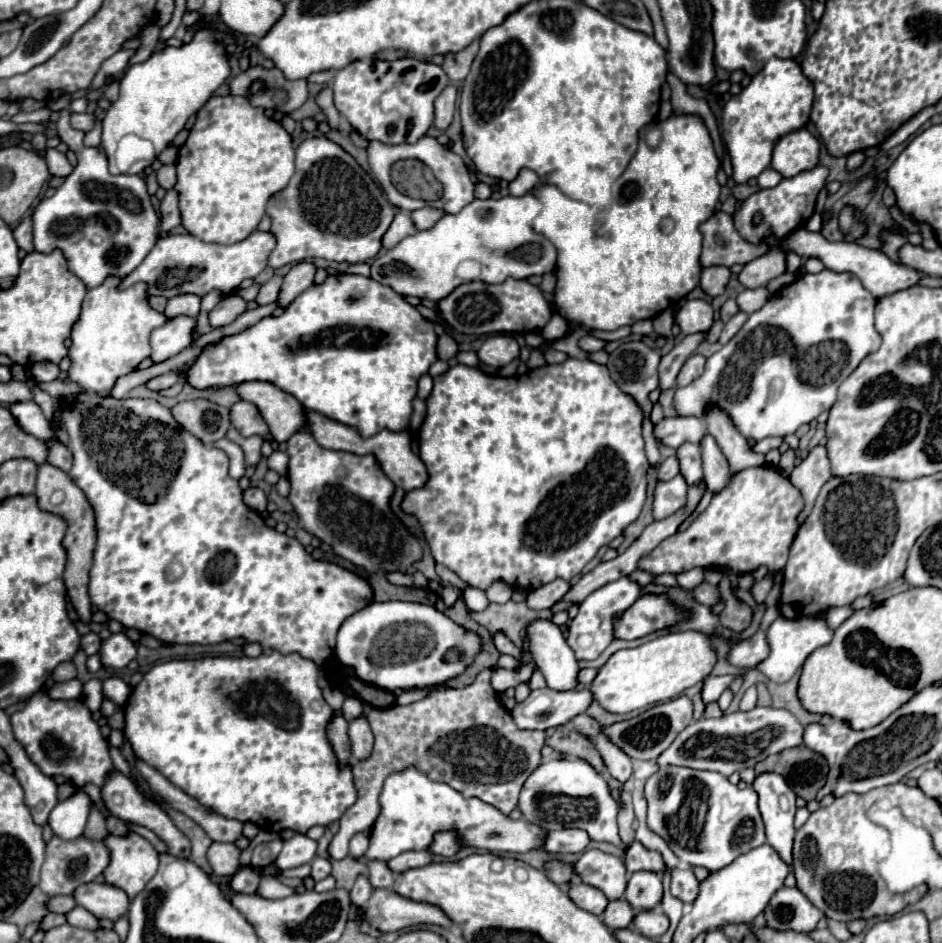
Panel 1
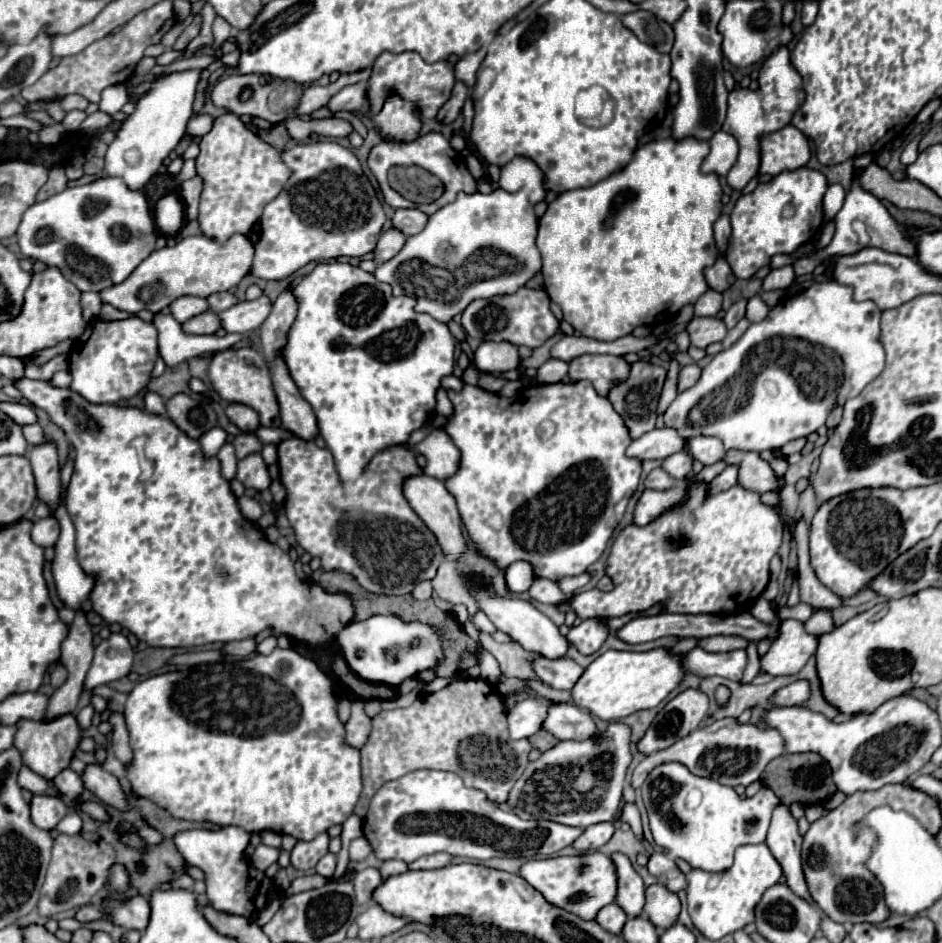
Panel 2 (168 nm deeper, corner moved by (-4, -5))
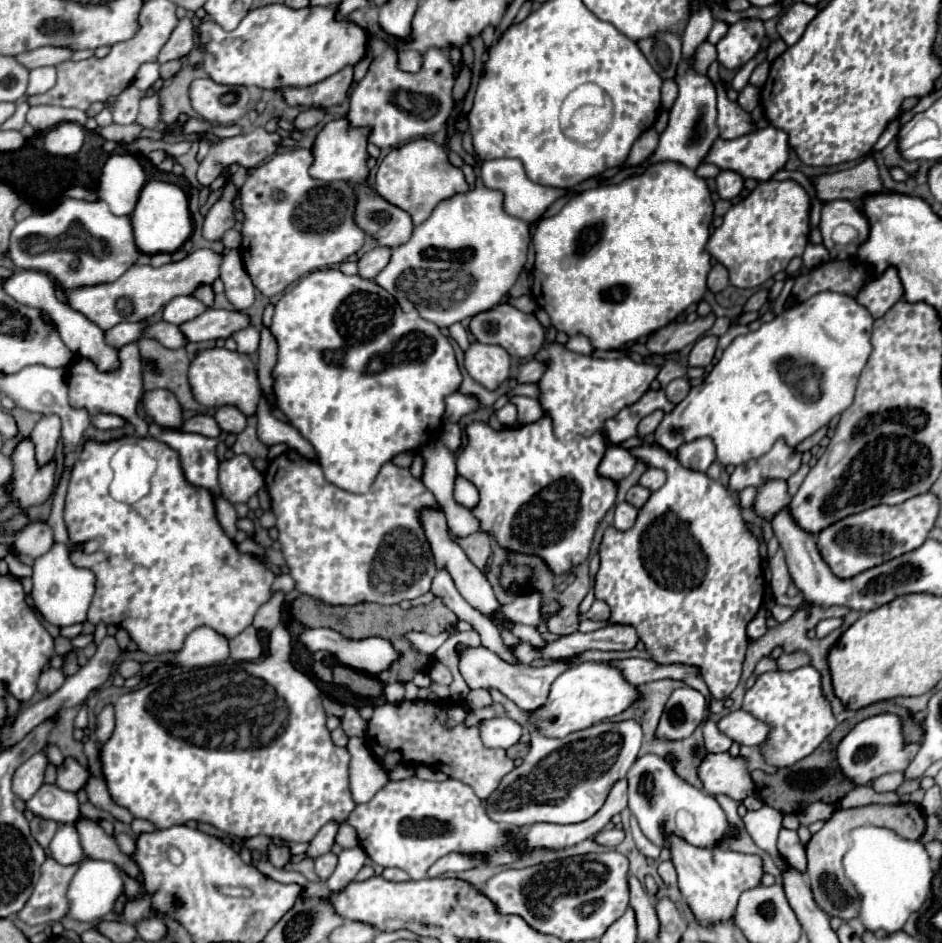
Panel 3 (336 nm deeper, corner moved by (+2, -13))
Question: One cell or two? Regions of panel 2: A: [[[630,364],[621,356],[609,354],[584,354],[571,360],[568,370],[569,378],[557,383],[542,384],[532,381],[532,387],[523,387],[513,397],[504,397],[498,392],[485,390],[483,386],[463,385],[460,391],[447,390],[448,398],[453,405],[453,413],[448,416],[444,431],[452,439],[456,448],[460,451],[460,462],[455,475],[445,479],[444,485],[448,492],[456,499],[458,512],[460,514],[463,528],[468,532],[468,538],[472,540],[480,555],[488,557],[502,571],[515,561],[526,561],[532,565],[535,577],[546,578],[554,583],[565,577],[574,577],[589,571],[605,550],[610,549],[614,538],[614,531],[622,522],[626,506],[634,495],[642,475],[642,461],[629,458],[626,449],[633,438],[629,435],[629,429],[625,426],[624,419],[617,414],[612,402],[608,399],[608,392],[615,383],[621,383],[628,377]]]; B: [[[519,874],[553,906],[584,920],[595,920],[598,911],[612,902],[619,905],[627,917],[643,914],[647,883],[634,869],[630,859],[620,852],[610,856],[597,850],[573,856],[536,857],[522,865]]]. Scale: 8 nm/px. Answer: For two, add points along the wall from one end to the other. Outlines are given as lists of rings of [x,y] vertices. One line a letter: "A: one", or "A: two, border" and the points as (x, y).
A: two, border (568, 379), (575, 381), (585, 378), (597, 392), (606, 396)
B: two, border (609, 856), (614, 865), (616, 877), (615, 901)

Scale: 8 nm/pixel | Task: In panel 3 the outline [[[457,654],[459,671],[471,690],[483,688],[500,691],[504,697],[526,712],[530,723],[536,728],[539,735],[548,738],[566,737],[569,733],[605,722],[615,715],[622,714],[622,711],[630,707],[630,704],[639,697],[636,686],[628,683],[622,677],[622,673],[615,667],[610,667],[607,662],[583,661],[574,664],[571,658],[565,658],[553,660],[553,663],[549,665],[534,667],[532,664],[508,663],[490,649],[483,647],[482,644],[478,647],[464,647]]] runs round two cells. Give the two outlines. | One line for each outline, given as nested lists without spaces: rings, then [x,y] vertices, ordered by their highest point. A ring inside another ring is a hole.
[[[482,644],[478,647],[464,647],[457,654],[459,671],[471,690],[496,689],[525,712],[538,710],[538,707],[544,706],[554,679],[575,665],[571,658],[553,660],[553,663],[542,667],[508,663],[490,649],[483,647]]]
[[[583,661],[558,675],[544,706],[526,711],[526,715],[539,735],[562,738],[622,714],[638,697],[636,686],[628,683],[615,667],[610,667],[607,662]]]

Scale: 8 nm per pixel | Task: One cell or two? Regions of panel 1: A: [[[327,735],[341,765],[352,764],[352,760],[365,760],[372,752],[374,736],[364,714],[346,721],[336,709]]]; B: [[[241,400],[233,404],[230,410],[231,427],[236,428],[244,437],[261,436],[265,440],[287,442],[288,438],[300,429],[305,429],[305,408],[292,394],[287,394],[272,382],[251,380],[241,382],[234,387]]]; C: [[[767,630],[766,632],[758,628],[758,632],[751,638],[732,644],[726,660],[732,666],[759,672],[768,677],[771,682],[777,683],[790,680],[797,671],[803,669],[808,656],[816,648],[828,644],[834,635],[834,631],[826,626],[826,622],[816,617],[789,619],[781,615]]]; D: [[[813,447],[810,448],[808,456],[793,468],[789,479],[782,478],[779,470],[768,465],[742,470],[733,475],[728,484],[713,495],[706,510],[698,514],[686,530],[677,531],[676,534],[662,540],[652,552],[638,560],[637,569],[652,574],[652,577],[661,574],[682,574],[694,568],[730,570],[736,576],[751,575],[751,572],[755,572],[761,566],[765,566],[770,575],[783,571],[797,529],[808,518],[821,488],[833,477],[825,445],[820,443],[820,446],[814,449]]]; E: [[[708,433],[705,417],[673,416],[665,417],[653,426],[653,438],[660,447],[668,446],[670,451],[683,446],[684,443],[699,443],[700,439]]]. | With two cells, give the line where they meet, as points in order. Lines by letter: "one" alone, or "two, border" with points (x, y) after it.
A: two, border (348, 721), (346, 730), (347, 743), (348, 750), (353, 759)
B: two, border (241, 399), (249, 401), (256, 408), (267, 425), (271, 438)
C: two, border (766, 632), (765, 639), (768, 652), (754, 666), (754, 670)
D: two, border (789, 479), (799, 492), (803, 504), (796, 518), (799, 526)
E: one

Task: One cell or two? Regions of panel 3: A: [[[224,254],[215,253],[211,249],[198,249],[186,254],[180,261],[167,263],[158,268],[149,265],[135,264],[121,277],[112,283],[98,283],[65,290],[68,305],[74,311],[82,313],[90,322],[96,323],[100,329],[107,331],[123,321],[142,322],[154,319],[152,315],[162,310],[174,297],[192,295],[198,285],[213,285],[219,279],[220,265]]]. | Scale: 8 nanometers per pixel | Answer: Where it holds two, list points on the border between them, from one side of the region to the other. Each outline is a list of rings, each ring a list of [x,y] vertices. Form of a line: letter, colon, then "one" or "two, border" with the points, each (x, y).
A: one

